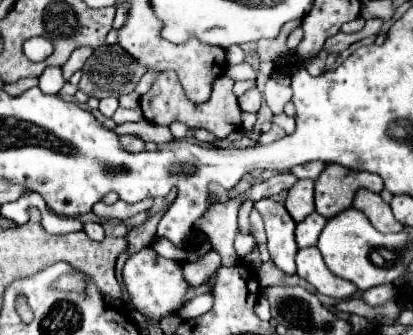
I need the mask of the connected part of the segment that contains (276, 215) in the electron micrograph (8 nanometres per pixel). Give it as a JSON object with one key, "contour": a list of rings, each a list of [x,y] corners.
{"contour":[[[266,198],[254,204],[254,208],[262,214],[264,226],[266,226],[267,248],[270,250],[272,262],[286,274],[296,274],[296,240],[294,240],[294,228],[296,222],[288,216],[288,210],[284,204]]]}

